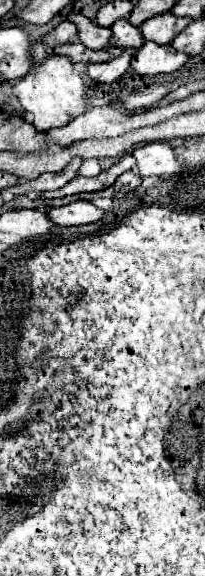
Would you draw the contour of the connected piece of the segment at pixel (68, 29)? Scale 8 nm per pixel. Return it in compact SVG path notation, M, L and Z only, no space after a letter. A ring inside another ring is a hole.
M63 21L59 23L49 35L45 35L45 43L55 47L55 45L61 45L61 43L67 43L67 41L75 41L77 39L77 29L71 21Z

